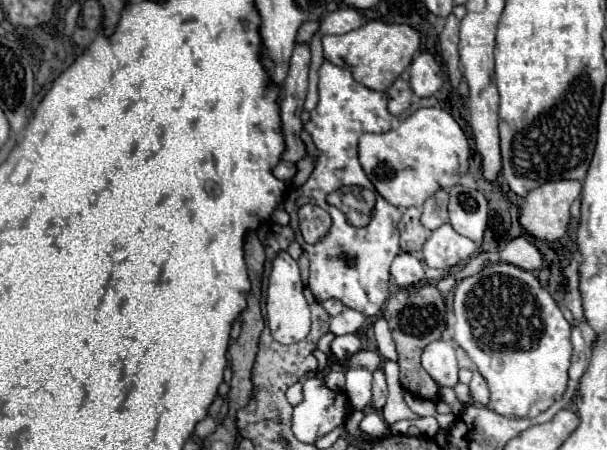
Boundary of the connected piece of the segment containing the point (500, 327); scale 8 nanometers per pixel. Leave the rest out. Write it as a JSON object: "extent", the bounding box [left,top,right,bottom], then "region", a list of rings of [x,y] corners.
{"extent":[454,263,572,417],"region":[[[492,263],[458,283],[454,293],[454,341],[468,353],[490,387],[488,407],[504,417],[538,417],[566,391],[572,357],[570,323],[534,273],[510,263]]]}

